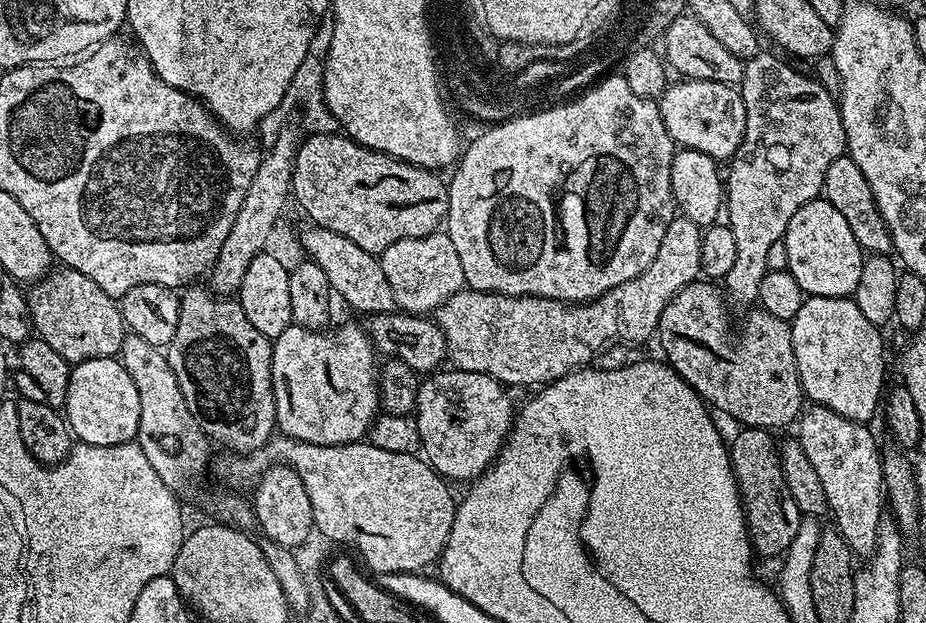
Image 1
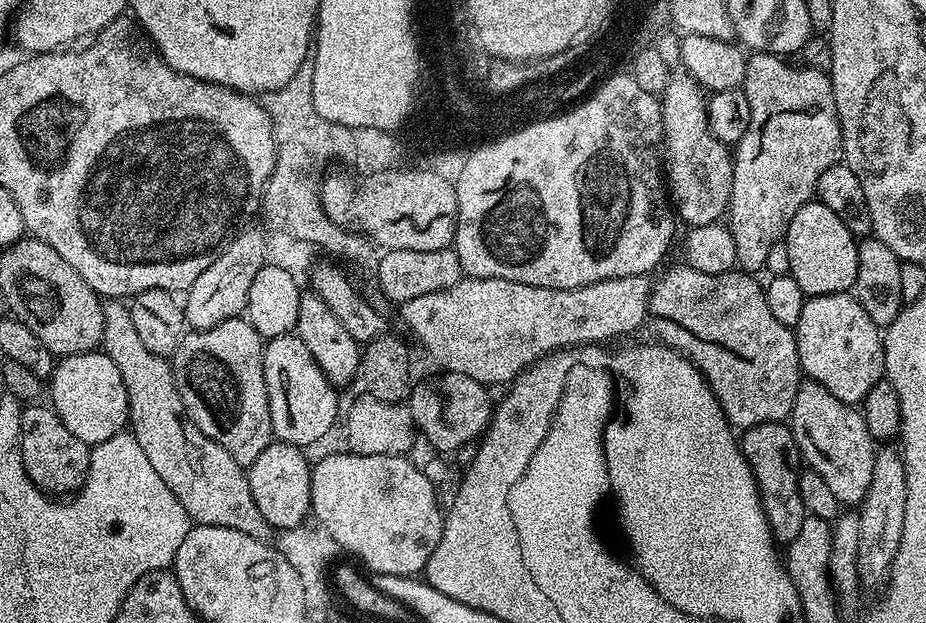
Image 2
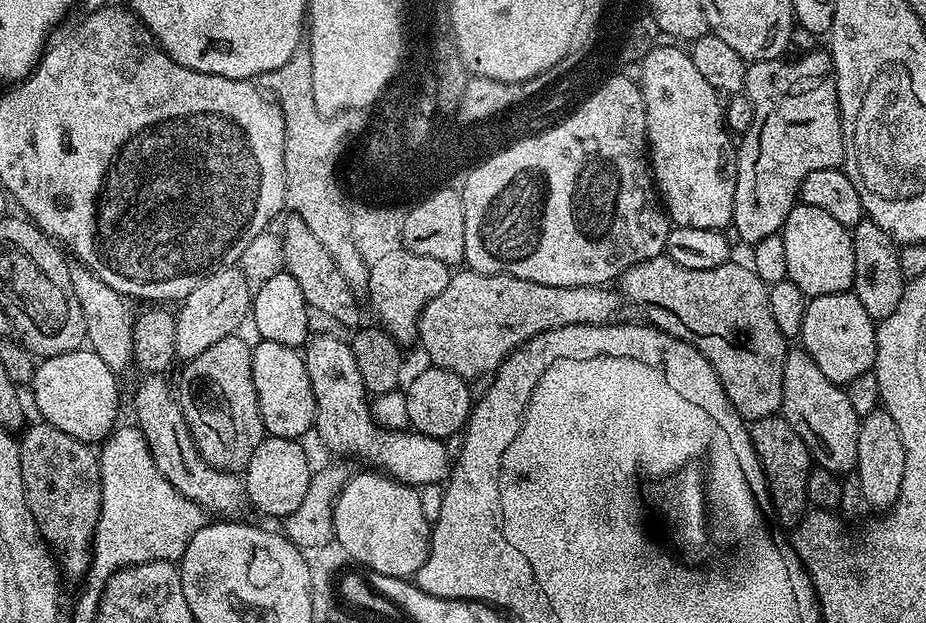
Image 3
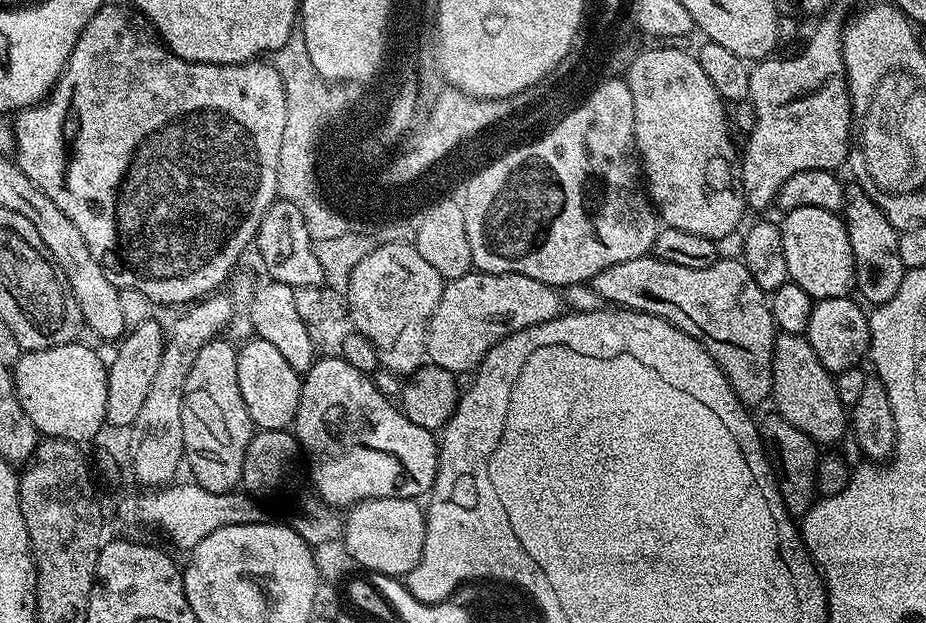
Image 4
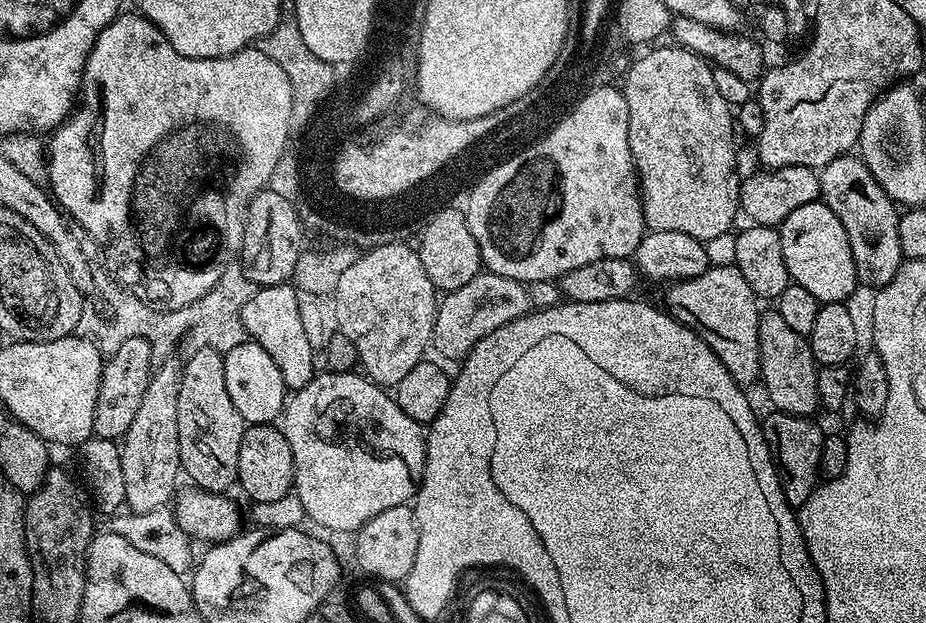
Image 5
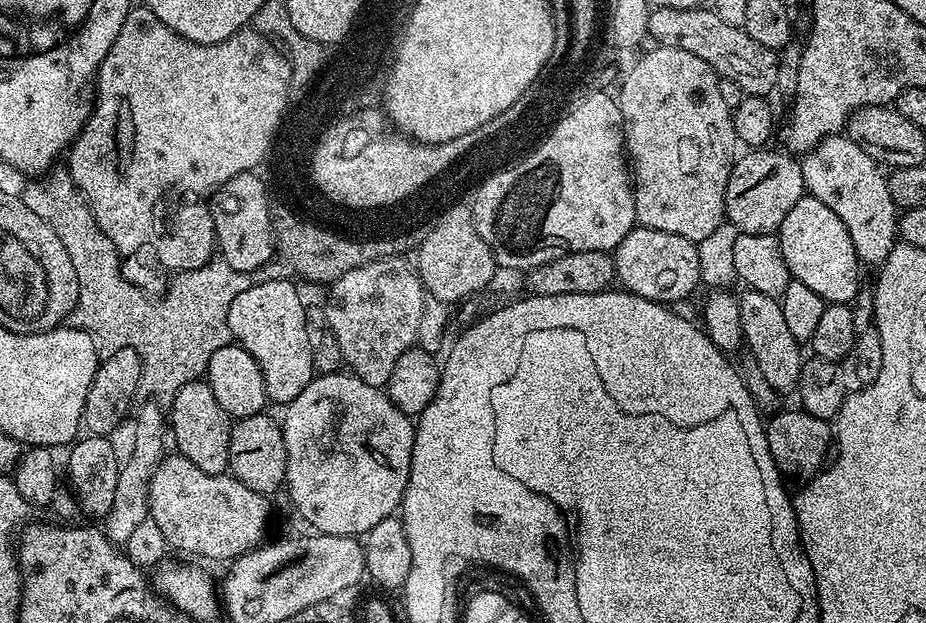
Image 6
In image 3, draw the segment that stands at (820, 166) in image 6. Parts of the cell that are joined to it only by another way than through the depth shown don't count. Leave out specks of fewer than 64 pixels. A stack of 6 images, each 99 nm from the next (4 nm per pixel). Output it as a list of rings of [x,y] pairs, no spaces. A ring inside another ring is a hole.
[[[869,218],[861,220],[856,228],[851,229],[851,234],[854,246],[854,278],[851,291],[855,292],[858,302],[862,302],[866,314],[870,314],[873,322],[890,318],[890,314],[894,314],[894,309],[898,307],[906,283],[902,266],[898,266],[900,248],[890,234]]]

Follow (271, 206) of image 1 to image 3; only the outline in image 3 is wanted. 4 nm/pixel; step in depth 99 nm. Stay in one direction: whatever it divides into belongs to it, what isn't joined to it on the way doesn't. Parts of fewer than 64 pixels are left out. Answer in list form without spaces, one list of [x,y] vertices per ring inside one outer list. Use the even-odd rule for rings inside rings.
[[[236,266],[217,268],[198,286],[194,286],[194,290],[179,301],[180,312],[175,313],[174,350],[177,361],[187,362],[198,358],[198,354],[202,354],[202,350],[210,350],[214,342],[237,335],[244,320],[246,324],[249,319],[253,295],[253,289],[249,288],[246,278]]]

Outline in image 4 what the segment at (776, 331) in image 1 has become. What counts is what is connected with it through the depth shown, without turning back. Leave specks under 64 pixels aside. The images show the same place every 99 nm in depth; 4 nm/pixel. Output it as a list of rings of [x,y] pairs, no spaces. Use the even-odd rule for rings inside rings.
[[[654,254],[639,256],[638,258],[630,258],[626,262],[618,262],[614,266],[606,266],[606,270],[602,270],[598,275],[590,281],[590,288],[596,296],[601,296],[603,303],[616,308],[630,308],[634,312],[645,312],[651,316],[662,318],[666,322],[670,322],[678,330],[682,330],[686,334],[690,334],[690,338],[694,338],[697,342],[704,345],[704,349],[714,358],[714,362],[718,362],[718,366],[728,375],[730,386],[735,390],[737,398],[746,406],[753,406],[769,399],[772,392],[772,370],[773,370],[773,342],[776,337],[776,327],[773,322],[771,305],[767,293],[750,278],[750,270],[746,270],[746,266],[740,260],[726,260],[718,258],[714,262],[714,266],[703,268],[702,270],[690,270],[690,266],[674,266],[674,262],[666,262],[659,260]]]

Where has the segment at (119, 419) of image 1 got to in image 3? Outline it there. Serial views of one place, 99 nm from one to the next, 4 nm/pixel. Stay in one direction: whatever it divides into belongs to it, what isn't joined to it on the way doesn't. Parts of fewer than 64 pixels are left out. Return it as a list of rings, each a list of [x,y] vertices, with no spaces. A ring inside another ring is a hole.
[[[81,350],[78,352],[67,352],[66,354],[58,354],[57,356],[50,356],[41,359],[36,366],[36,373],[32,379],[30,385],[30,391],[32,391],[32,400],[36,403],[36,408],[40,411],[39,419],[46,424],[53,424],[58,426],[58,430],[63,430],[66,434],[70,434],[74,438],[78,438],[82,442],[96,446],[101,442],[108,439],[112,435],[114,429],[117,427],[118,421],[116,421],[116,415],[120,412],[120,384],[118,381],[117,373],[110,370],[110,366],[106,366],[106,362],[102,362],[102,358],[98,358],[98,354],[91,350]]]

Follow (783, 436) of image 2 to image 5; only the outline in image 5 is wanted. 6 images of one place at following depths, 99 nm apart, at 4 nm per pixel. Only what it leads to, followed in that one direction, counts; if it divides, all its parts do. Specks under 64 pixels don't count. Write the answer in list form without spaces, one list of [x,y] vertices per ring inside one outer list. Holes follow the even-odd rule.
[[[769,411],[769,415],[761,419],[761,428],[768,449],[771,450],[772,461],[779,474],[779,482],[784,496],[792,507],[804,505],[807,498],[818,486],[820,478],[821,452],[824,430],[809,417],[788,415],[785,412]]]

